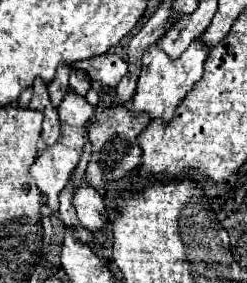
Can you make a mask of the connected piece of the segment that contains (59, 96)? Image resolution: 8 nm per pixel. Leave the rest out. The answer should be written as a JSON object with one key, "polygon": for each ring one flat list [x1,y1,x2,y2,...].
{"polygon":[[59,64,53,82,47,86,47,88,49,88,49,98,51,98,51,102,53,102,55,106,59,106,59,102,63,100,67,88,69,88,69,84,67,84,69,72,71,72,71,68,69,68,67,64]]}

